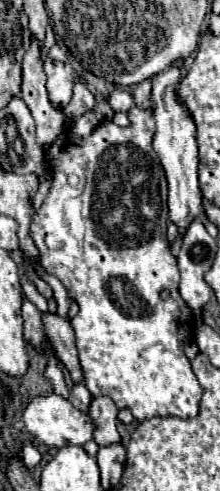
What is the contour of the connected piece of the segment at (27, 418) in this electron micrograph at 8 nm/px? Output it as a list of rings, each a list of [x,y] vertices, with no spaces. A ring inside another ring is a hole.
[[[57,394],[31,398],[29,404],[23,408],[21,420],[23,420],[25,428],[33,434],[33,438],[45,448],[63,448],[69,444],[83,446],[85,442],[89,442],[93,438],[93,432],[95,432],[91,418],[87,414],[83,414],[81,410],[73,408],[69,400],[65,400]]]

